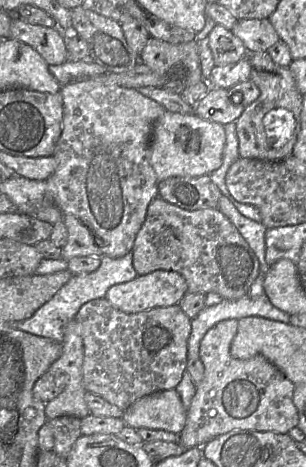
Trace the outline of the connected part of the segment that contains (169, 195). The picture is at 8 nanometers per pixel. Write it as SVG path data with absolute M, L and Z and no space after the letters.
M209 175L170 177L158 183L158 197L188 211L216 209L222 193Z

